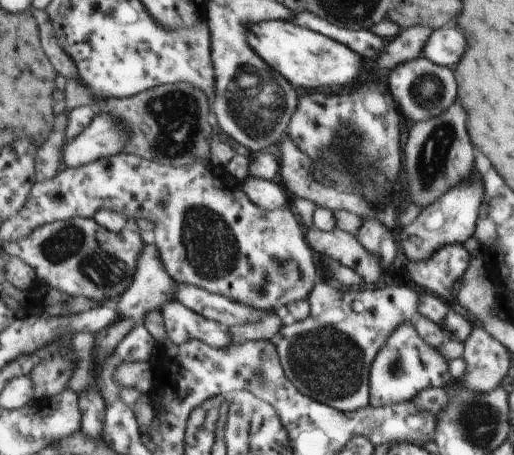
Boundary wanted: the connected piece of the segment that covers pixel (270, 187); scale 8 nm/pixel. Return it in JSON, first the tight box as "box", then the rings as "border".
{"box":[241,174,288,211],"border":[[[249,174],[242,181],[241,189],[247,195],[247,198],[255,205],[259,205],[261,209],[274,211],[288,207],[285,191],[273,181],[253,177]]]}

